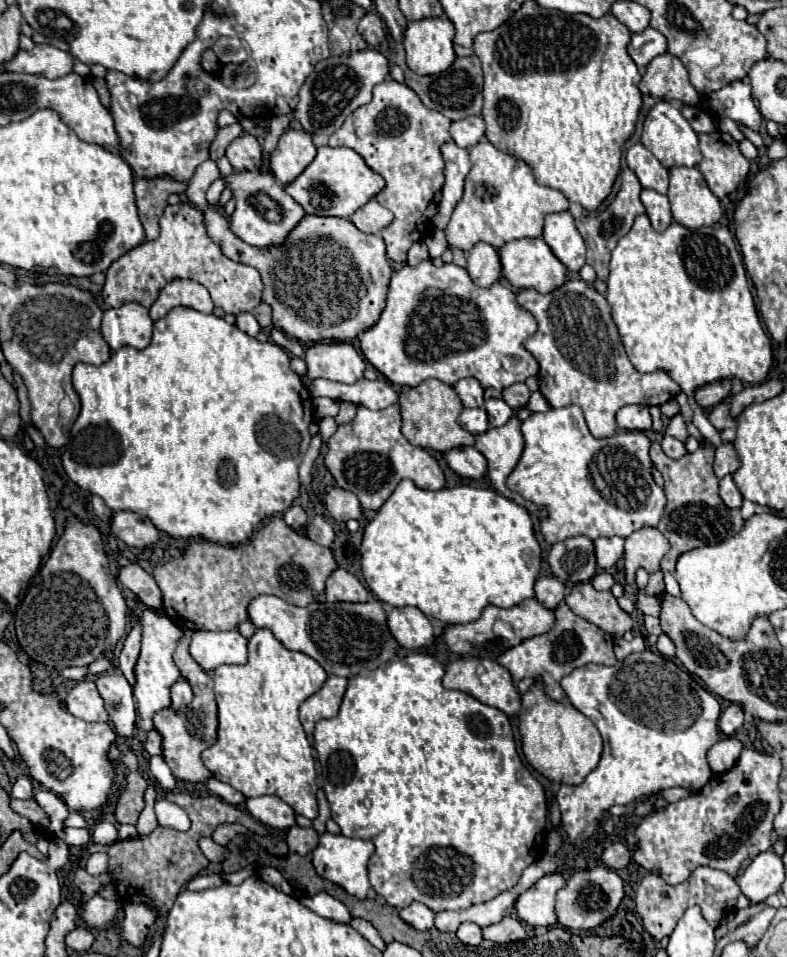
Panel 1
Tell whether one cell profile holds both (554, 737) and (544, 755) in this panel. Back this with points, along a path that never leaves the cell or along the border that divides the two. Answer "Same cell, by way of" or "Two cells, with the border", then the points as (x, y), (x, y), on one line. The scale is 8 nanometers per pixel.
Same cell, by way of (551, 758)

